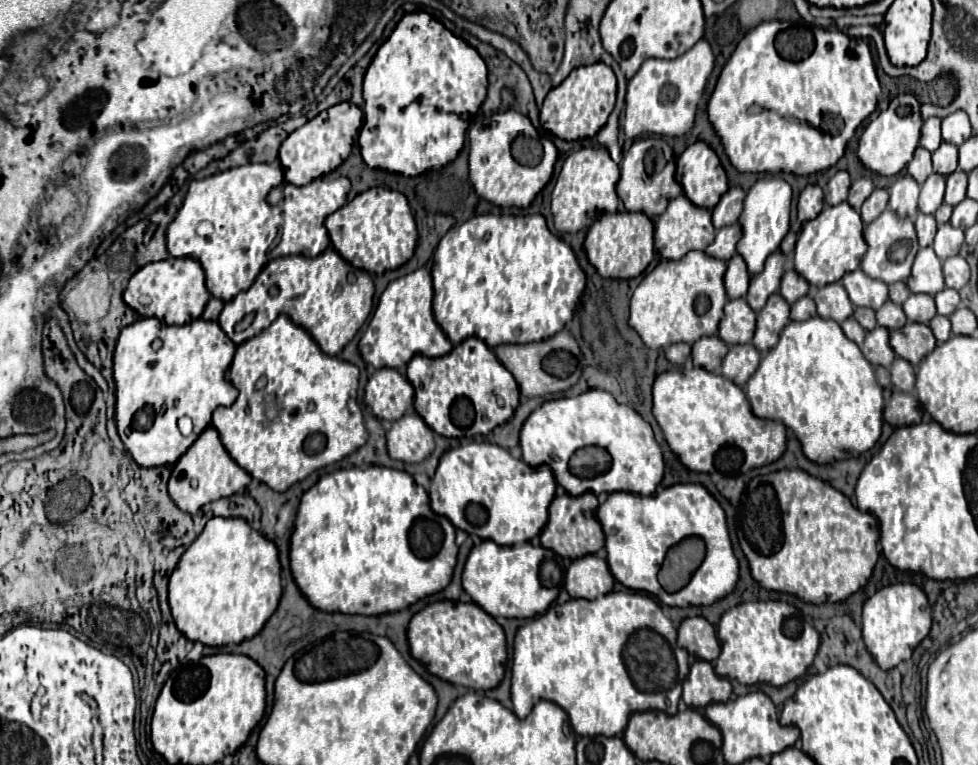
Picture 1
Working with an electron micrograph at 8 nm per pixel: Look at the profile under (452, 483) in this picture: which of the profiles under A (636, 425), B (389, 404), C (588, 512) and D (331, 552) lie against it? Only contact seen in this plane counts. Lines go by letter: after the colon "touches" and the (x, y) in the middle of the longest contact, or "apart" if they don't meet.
A: touches (540, 467)
B: apart
C: touches (547, 516)
D: touches (435, 511)

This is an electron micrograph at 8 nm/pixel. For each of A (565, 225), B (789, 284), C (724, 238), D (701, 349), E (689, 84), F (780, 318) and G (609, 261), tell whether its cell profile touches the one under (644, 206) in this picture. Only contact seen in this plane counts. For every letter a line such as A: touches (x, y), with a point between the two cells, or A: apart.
A: touches (617, 193)
B: apart
C: apart
D: apart
E: touches (644, 135)
F: apart
G: touches (638, 211)

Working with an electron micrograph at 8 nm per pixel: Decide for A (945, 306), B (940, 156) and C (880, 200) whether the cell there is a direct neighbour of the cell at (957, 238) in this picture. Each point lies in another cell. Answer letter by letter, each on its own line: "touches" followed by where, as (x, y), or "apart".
A: apart
B: apart
C: apart

